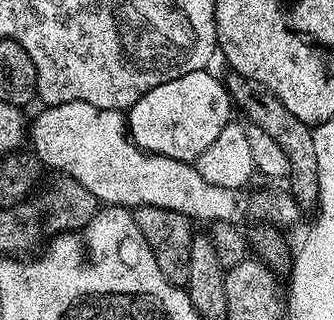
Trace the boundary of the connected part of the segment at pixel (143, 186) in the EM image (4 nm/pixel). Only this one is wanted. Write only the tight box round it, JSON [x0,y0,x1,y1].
[30,101,302,229]

